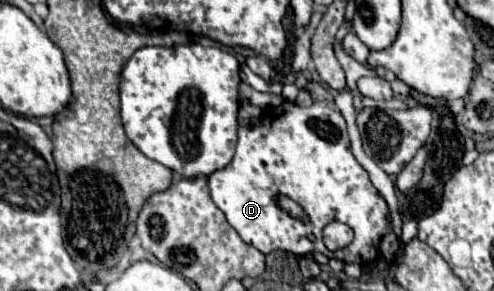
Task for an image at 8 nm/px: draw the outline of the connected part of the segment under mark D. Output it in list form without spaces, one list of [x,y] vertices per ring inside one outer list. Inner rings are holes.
[[[284,101],[266,111],[260,123],[240,127],[232,161],[224,169],[214,171],[208,177],[208,185],[212,201],[224,211],[242,241],[264,255],[276,249],[294,255],[318,251],[326,257],[358,265],[372,263],[380,255],[380,239],[388,229],[388,205],[372,185],[364,167],[354,159],[344,117],[322,101],[310,107]],[[278,195],[296,201],[308,215],[308,221],[286,213],[276,203]],[[332,221],[352,227],[354,241],[350,247],[330,251],[322,243],[322,229]],[[310,235],[316,241],[310,241]]]

